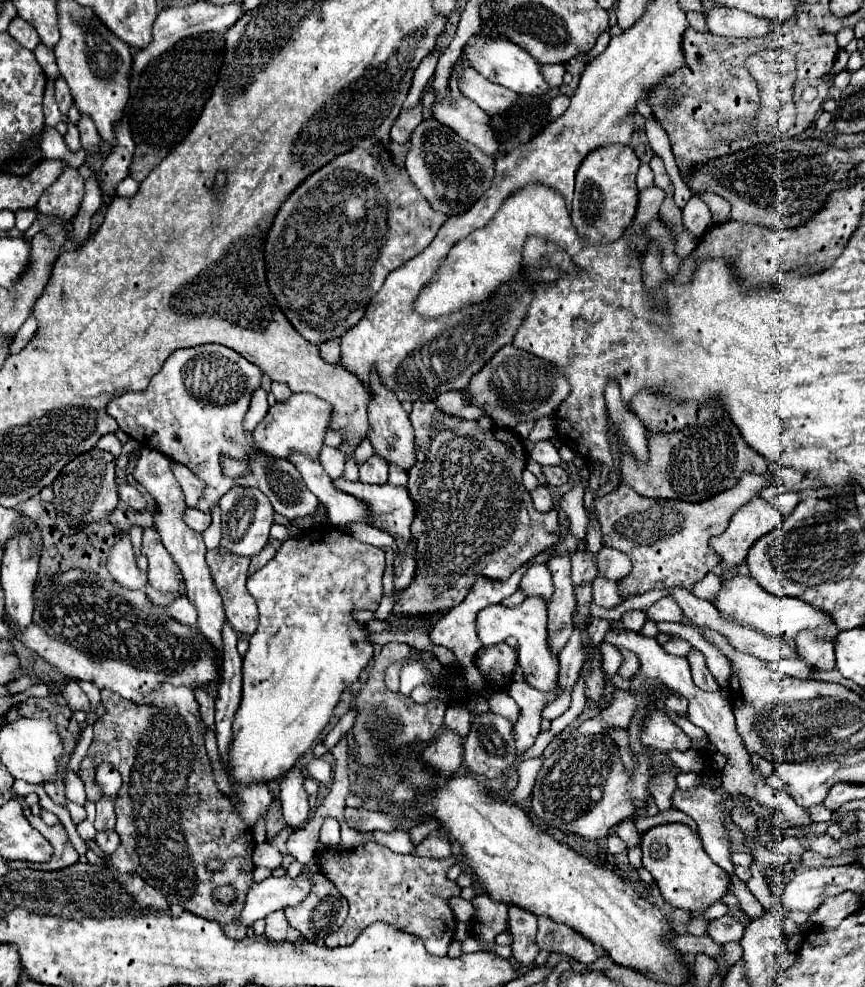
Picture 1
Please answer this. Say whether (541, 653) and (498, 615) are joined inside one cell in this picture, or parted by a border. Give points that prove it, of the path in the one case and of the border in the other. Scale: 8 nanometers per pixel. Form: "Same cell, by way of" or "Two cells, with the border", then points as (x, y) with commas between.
Same cell, by way of (523, 632)

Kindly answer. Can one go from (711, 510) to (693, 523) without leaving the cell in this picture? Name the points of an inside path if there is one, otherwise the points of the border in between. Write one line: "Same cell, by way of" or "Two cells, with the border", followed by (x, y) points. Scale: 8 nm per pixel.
Same cell, by way of (700, 513)

